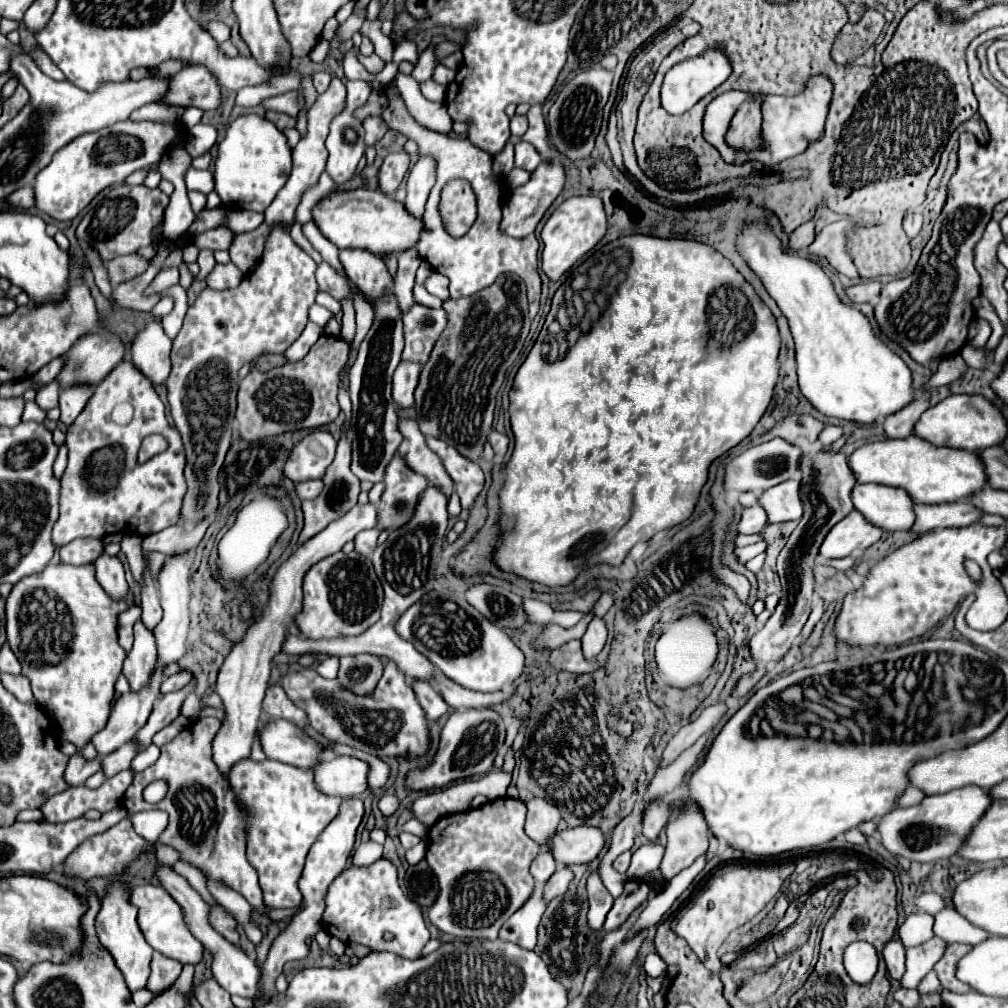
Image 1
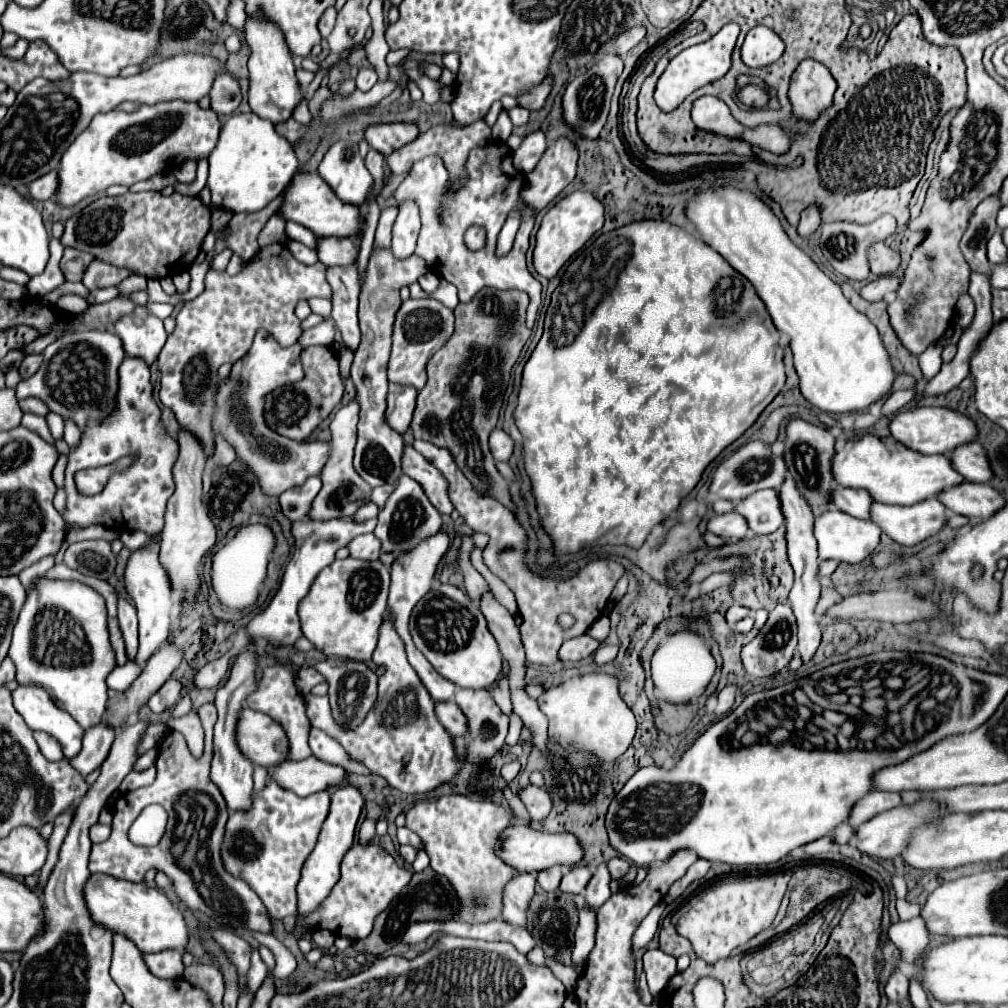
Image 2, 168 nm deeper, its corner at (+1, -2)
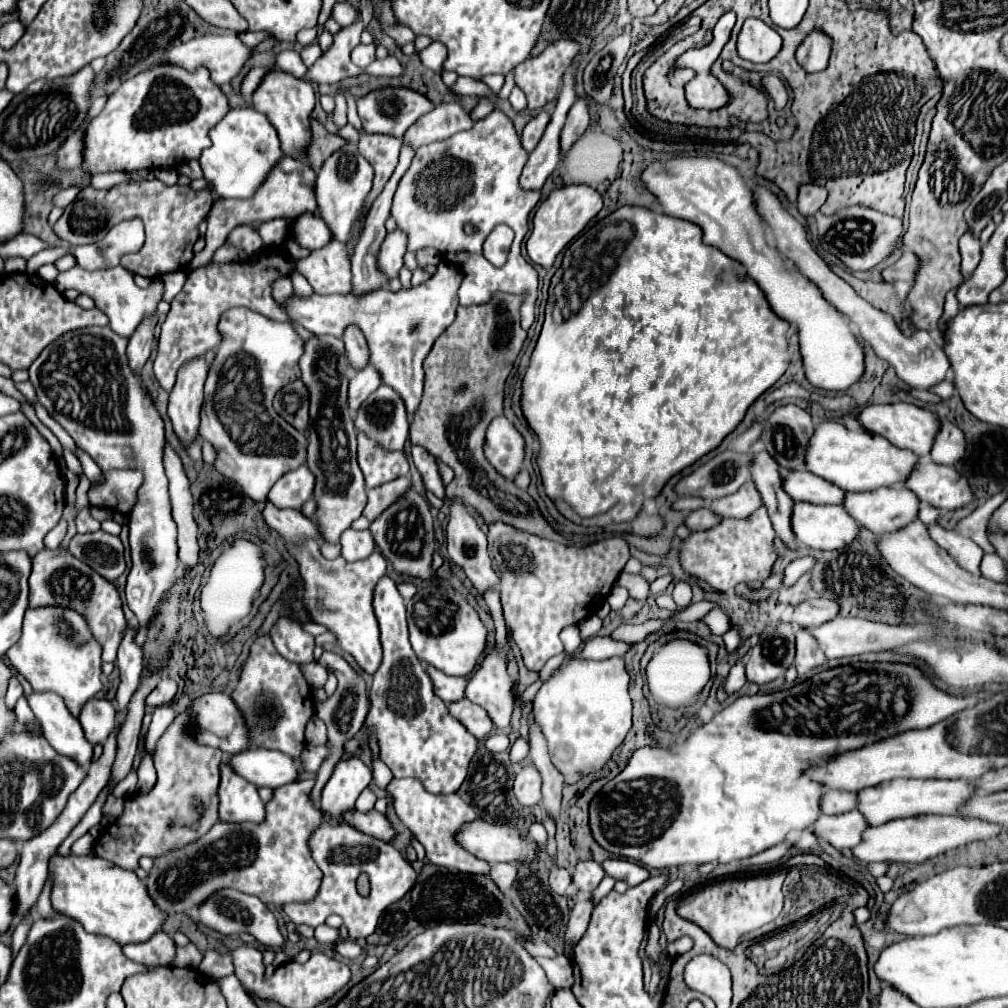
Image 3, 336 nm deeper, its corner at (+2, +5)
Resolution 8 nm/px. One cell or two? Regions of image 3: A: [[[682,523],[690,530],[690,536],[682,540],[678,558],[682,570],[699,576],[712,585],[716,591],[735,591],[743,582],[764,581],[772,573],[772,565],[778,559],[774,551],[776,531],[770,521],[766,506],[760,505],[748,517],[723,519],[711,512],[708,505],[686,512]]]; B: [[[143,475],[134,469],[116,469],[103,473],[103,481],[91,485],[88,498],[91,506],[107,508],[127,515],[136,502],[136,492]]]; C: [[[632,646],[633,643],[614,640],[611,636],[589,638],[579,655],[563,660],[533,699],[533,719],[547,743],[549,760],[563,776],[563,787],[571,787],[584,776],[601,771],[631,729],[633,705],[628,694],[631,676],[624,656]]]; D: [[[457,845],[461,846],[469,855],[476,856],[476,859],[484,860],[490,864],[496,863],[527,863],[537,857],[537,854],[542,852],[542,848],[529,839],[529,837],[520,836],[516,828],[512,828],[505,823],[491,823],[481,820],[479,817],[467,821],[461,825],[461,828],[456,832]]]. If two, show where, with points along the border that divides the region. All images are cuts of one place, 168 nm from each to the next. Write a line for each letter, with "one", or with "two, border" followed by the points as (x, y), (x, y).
A: two, border (723, 519), (707, 529), (690, 531)
B: one
C: two, border (575, 656), (597, 660), (612, 656), (623, 657)
D: one

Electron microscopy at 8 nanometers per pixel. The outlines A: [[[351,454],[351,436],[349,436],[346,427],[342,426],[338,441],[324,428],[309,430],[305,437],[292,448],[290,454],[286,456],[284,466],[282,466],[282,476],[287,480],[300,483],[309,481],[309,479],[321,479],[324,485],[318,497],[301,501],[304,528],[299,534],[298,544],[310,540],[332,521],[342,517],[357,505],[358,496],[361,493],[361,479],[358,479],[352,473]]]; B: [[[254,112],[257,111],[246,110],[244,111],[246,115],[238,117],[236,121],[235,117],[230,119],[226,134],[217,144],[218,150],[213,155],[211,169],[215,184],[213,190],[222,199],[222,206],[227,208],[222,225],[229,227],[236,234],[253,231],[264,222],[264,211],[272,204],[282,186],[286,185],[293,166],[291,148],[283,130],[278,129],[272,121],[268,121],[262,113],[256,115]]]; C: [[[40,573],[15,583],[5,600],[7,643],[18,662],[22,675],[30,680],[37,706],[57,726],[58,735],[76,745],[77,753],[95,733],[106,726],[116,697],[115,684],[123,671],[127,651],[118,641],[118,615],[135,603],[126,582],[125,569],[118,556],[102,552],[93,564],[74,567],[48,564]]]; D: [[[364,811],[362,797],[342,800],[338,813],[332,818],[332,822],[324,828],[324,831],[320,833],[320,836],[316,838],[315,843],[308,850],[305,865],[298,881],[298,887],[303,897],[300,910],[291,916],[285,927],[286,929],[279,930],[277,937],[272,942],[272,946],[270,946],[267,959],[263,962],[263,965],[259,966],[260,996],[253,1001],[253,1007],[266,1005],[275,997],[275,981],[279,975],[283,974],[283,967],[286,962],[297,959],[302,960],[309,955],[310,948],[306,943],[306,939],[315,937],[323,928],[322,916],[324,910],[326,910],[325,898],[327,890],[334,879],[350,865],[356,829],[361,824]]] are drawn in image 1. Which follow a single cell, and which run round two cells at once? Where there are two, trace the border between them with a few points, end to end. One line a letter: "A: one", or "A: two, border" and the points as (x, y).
A: two, border (337, 441), (334, 456), (321, 478)
B: two, border (227, 208), (246, 208), (263, 213)
C: two, border (93, 563), (94, 576), (97, 582), (110, 596), (120, 600), (126, 597), (129, 591)
D: one

